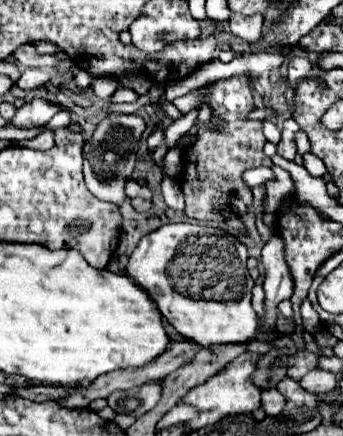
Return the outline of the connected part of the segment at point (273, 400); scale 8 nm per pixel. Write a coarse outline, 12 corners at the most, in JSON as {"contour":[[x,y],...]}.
{"contour":[[276,387],[262,391],[266,416],[278,417],[285,406]]}

